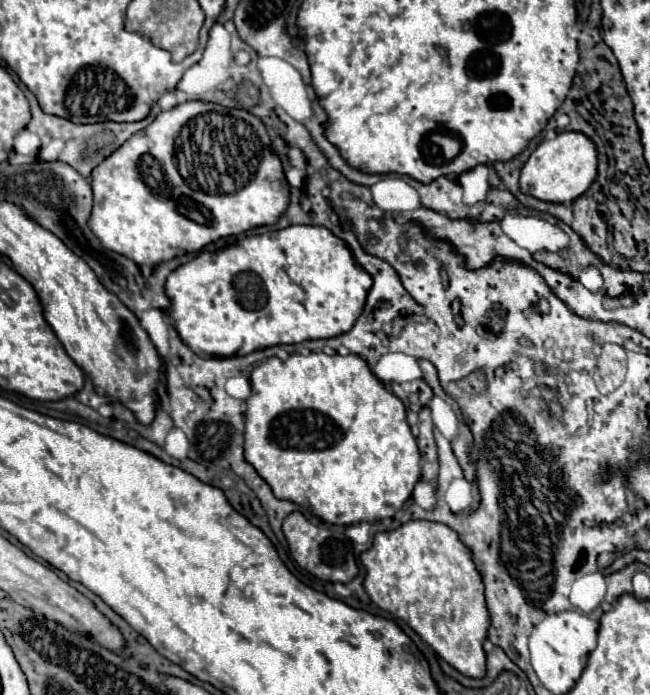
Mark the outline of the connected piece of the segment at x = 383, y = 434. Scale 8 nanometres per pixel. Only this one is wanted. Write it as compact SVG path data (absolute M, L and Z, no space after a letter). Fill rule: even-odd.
M311 352L309 356L293 354L287 360L269 358L265 364L257 366L251 376L251 396L245 400L245 460L263 476L263 480L269 484L273 494L279 500L291 500L307 510L311 510L315 516L319 516L327 524L339 524L339 526L351 526L359 522L375 522L383 518L391 518L397 510L403 508L403 504L411 498L413 486L421 478L421 452L417 448L417 438L411 432L411 426L407 422L407 410L401 398L397 398L393 392L389 392L383 382L371 372L369 364L355 354L339 356L339 354L323 354L323 352Z

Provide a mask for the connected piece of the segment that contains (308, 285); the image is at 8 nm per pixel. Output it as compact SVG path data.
M287 226L277 232L245 238L239 246L223 252L197 254L191 262L169 274L165 292L171 298L173 326L195 354L245 356L277 344L299 344L349 332L355 316L363 312L371 284L371 276L353 260L349 246L331 230L325 226Z

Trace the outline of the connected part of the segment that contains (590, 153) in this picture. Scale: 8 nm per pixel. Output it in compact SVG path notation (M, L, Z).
M559 132L551 140L543 140L533 154L529 156L527 164L521 170L521 190L545 202L573 202L579 198L597 176L597 146L589 136L583 132Z

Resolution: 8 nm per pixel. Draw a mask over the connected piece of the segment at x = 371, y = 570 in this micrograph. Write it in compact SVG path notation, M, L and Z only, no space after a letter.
M411 520L397 530L377 532L373 546L361 554L367 570L365 590L371 600L405 620L445 662L471 678L485 676L483 642L491 618L483 596L483 578L471 550L445 524Z

